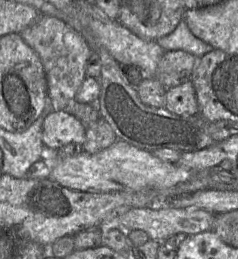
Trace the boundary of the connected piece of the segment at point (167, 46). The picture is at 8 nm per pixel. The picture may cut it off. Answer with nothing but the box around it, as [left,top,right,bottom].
[157,18,214,58]

